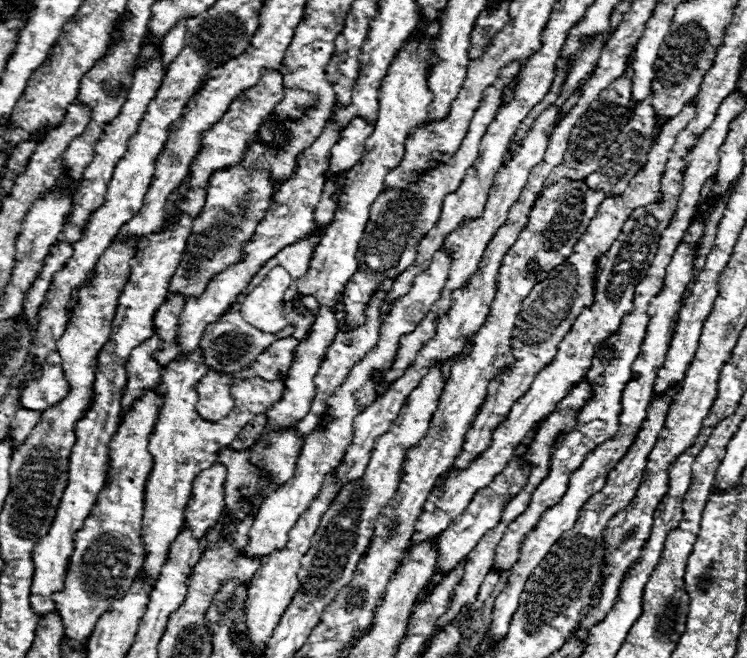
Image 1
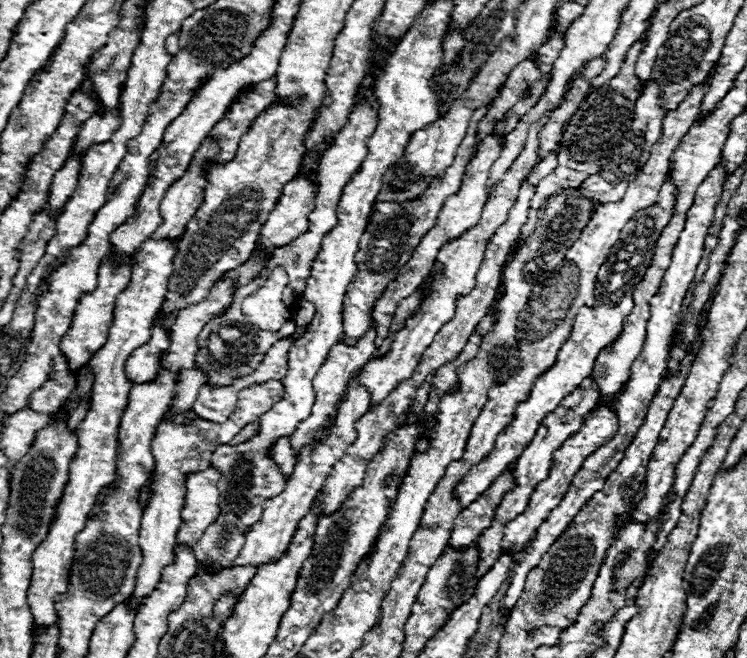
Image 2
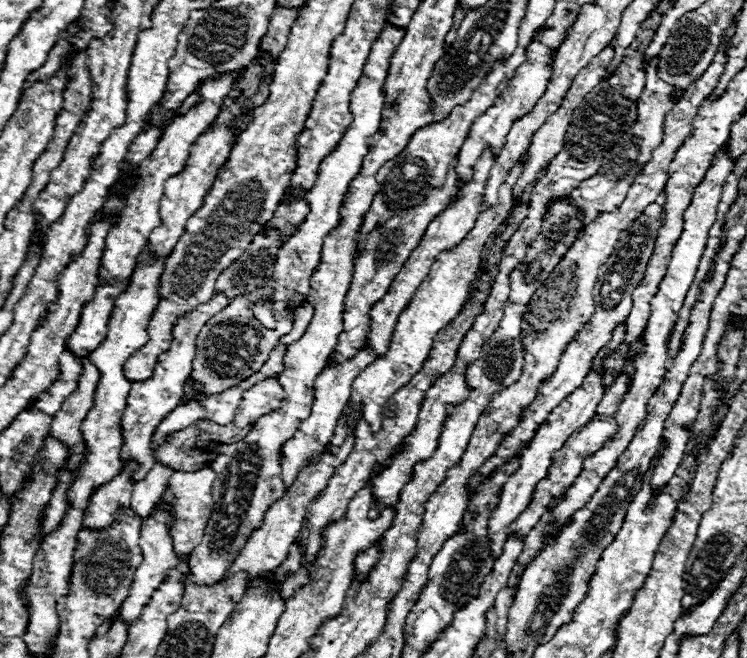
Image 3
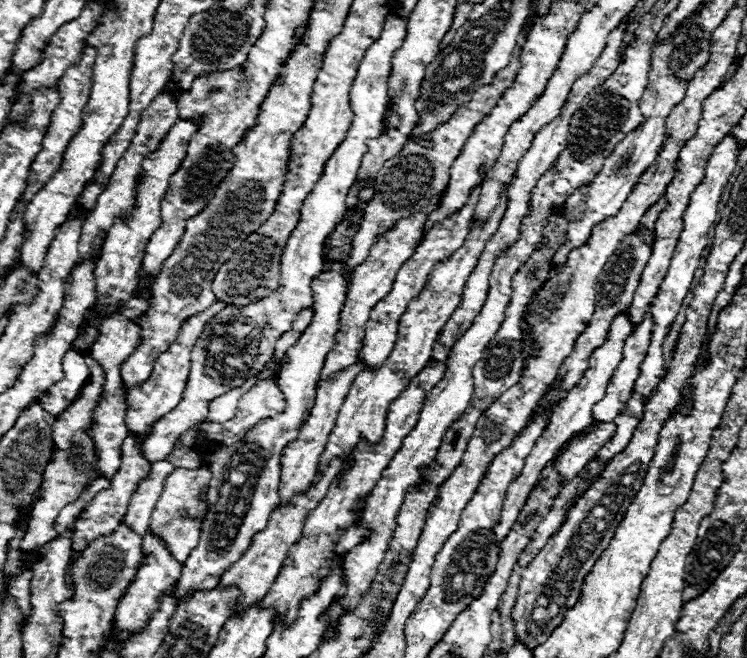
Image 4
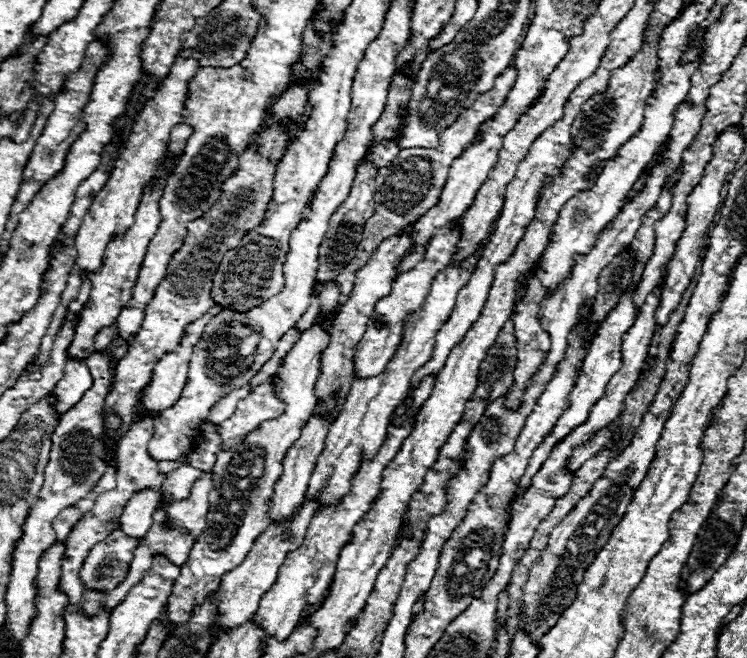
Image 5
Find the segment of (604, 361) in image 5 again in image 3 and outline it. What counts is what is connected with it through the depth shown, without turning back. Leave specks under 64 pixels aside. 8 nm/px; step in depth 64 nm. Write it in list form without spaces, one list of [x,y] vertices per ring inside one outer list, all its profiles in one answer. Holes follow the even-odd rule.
[[[620,324],[616,330],[614,330],[614,336],[610,340],[610,344],[600,352],[596,354],[594,358],[594,364],[592,364],[592,372],[584,378],[584,384],[580,388],[576,388],[576,392],[572,392],[572,396],[568,396],[568,400],[560,402],[560,408],[554,408],[552,414],[548,414],[548,420],[544,420],[544,424],[538,428],[536,436],[532,438],[532,442],[528,444],[528,448],[522,452],[520,456],[520,468],[508,478],[508,482],[504,484],[502,488],[502,496],[500,496],[500,504],[498,508],[492,512],[492,520],[488,520],[488,546],[490,546],[490,556],[492,558],[498,558],[502,548],[504,548],[504,542],[508,538],[508,526],[526,510],[526,506],[530,504],[532,500],[532,494],[534,494],[534,488],[536,484],[546,478],[548,474],[548,468],[552,464],[552,454],[564,446],[564,442],[576,432],[580,430],[584,424],[588,424],[594,414],[596,414],[596,406],[600,404],[602,396],[604,396],[604,388],[602,388],[602,356],[606,354],[612,354],[624,340],[624,324]]]

